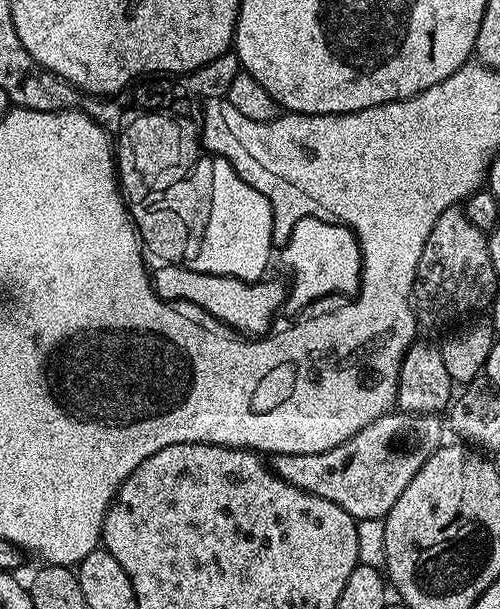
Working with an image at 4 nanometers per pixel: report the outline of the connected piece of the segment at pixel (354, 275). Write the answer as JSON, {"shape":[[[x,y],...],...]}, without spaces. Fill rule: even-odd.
{"shape":[[[311,216],[301,219],[280,256],[292,270],[292,288],[290,284],[284,303],[285,311],[292,314],[332,294],[355,295],[361,287],[362,252],[354,232],[346,225]]]}

